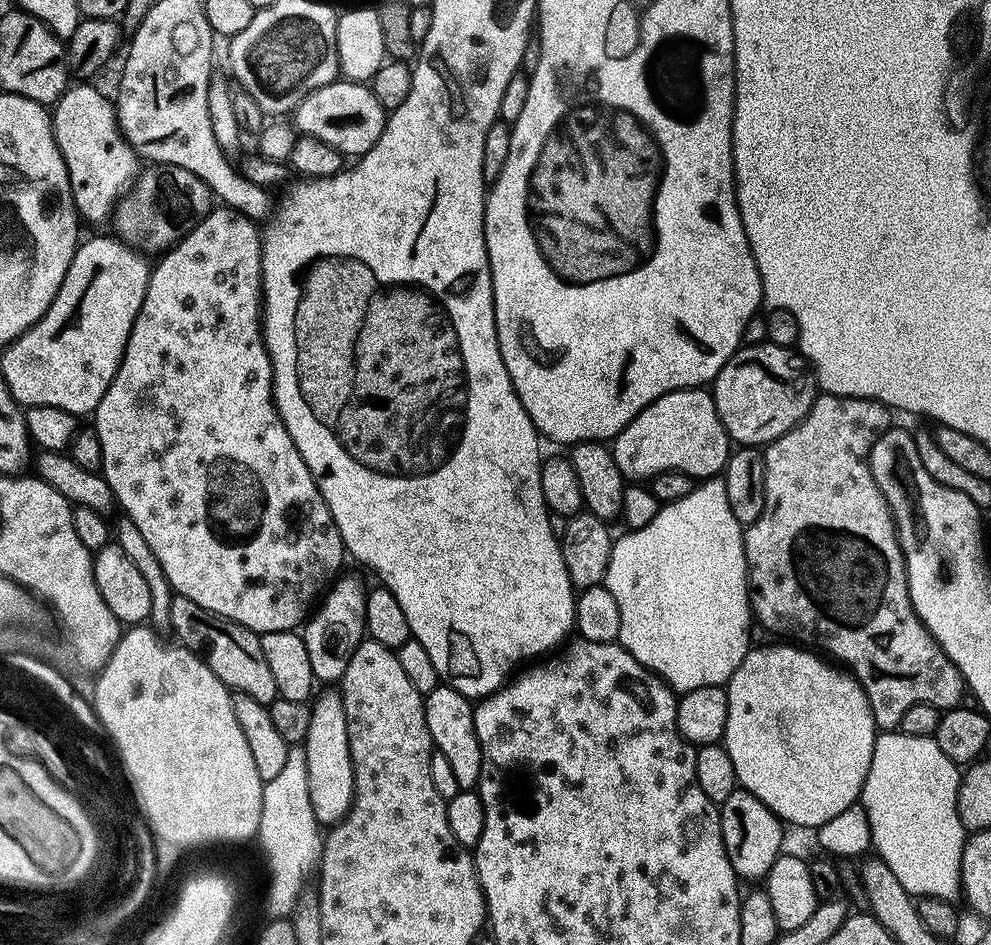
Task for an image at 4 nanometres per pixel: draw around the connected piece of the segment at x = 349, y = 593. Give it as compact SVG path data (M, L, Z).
M341 575L327 589L326 595L319 601L318 607L302 628L306 650L310 650L310 666L314 666L317 681L339 682L344 677L353 650L366 638L365 618L366 588L363 588L354 577Z

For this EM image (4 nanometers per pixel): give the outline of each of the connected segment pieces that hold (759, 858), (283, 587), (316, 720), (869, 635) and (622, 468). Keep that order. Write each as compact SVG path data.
M743 790L730 794L730 798L723 800L718 807L722 842L726 846L730 866L741 881L763 881L774 866L777 856L781 855L785 825L757 796Z
M216 206L207 216L203 217L192 229L185 231L180 239L167 249L159 257L160 265L151 269L148 278L148 289L146 290L146 298L142 302L142 310L138 314L138 318L132 327L130 338L126 342L126 350L122 362L118 366L118 370L114 374L114 382L110 382L110 386L106 390L106 394L102 398L102 402L98 402L94 413L94 427L98 438L102 442L102 458L104 459L104 467L102 475L110 486L115 503L121 506L120 509L127 515L134 526L138 526L138 531L142 533L142 538L146 538L150 550L154 550L154 558L158 558L158 562L162 562L162 570L164 577L168 579L168 584L172 587L173 593L177 596L185 596L190 598L190 602L198 602L198 606L206 606L206 610L210 610L219 616L230 618L234 622L238 622L242 626L246 626L250 631L257 634L261 632L273 632L274 630L286 630L291 632L299 629L301 625L309 619L310 613L313 611L314 605L321 599L322 593L326 586L331 585L333 581L341 575L344 560L346 561L346 549L338 526L334 522L334 518L330 514L330 510L326 506L326 502L322 498L322 494L318 490L316 480L312 477L312 472L306 466L306 462L302 462L302 454L298 454L298 446L294 446L294 442L290 438L290 434L286 430L286 426L280 421L280 413L276 411L276 401L272 398L272 359L268 357L268 351L264 345L264 333L262 331L262 285L260 283L260 271L262 270L262 262L260 261L260 245L262 243L262 232L258 227L257 221L249 220L243 216L241 212L235 212L229 207Z
M339 691L324 692L311 701L310 734L306 734L303 750L306 754L310 802L321 825L336 824L352 811L354 770L348 741L348 719L344 709L344 697Z
M827 394L817 395L806 418L799 420L790 431L782 434L782 438L778 438L763 449L764 473L766 474L764 509L753 524L744 528L744 553L748 563L748 603L752 609L755 623L761 624L768 632L777 632L780 635L777 637L815 646L821 653L827 654L833 661L843 665L864 687L876 719L877 729L880 730L895 729L900 723L902 714L906 714L906 710L910 710L910 706L915 704L929 704L935 708L947 710L957 707L963 701L960 699L966 696L964 676L958 670L958 666L954 666L952 659L941 650L939 642L932 637L930 630L912 609L908 575L904 565L904 552L900 548L900 540L896 536L896 529L892 523L892 514L888 511L886 498L878 490L868 465L868 456L872 452L874 442L878 442L880 435L888 431L890 427L888 416L890 416L889 409L876 400Z
M703 387L680 388L650 402L646 410L615 436L610 447L620 473L636 482L659 472L684 472L693 478L716 478L723 473L730 455L730 441L718 418L712 393Z

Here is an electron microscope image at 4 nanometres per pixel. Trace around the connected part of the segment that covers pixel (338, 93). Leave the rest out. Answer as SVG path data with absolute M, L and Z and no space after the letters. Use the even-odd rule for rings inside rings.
M337 78L326 86L311 92L294 110L294 127L297 133L322 138L328 146L334 146L346 158L359 158L382 138L384 124L389 113L374 98L371 87L359 80Z

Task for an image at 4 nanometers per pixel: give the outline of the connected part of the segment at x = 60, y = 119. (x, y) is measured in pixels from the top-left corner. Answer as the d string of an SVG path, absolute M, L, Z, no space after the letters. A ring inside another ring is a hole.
M76 82L61 94L51 109L52 129L58 142L58 150L66 162L66 170L72 187L72 197L76 203L76 211L81 221L100 224L113 215L121 197L132 187L142 168L142 160L136 155L131 145L124 140L116 120L116 110L111 99L108 100L95 88L92 82Z

